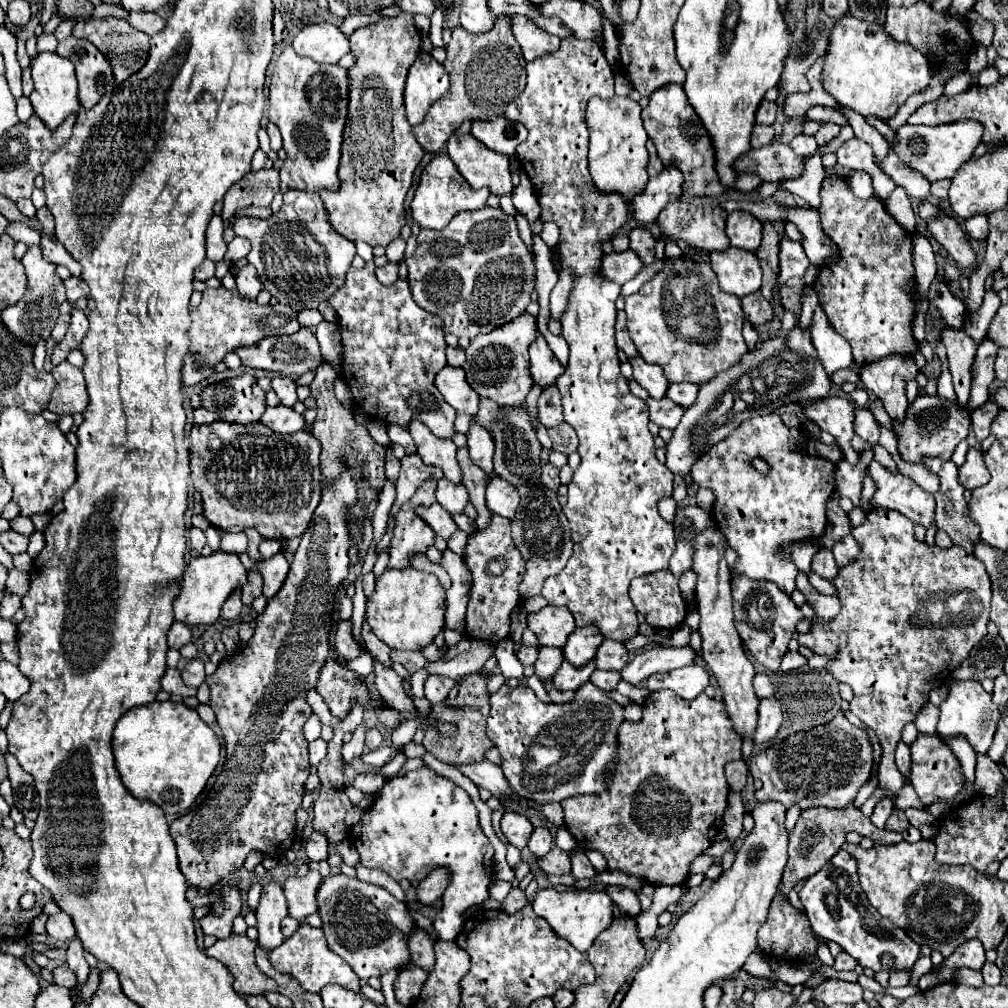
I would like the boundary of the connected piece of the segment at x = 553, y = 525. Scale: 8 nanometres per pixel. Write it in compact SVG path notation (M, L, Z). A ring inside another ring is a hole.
M482 399L480 411L476 413L476 423L488 427L488 433L494 439L494 473L502 477L504 481L512 483L512 487L520 493L520 507L516 509L516 517L512 519L512 539L516 547L520 549L524 561L526 561L526 575L520 583L522 597L534 597L540 595L542 583L546 577L556 575L564 569L564 563L572 555L572 541L570 541L570 527L566 521L566 515L558 503L556 491L550 487L544 487L540 483L542 463L540 463L540 451L542 445L536 439L536 433L530 425L528 407L498 407L492 399ZM500 411L508 411L508 419L504 423L496 423L494 417Z

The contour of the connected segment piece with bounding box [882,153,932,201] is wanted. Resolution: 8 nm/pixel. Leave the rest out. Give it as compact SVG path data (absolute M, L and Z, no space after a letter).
M888 153L888 157L882 161L882 171L894 179L896 185L904 187L906 193L916 201L930 199L930 181L924 179L916 169L908 167L898 155Z

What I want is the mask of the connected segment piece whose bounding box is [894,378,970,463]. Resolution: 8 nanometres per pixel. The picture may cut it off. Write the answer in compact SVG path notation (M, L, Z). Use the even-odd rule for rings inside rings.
M930 378L925 393L922 393L910 407L908 415L902 423L894 423L894 431L898 437L898 451L906 461L922 463L924 457L940 457L950 459L954 447L970 433L970 415L966 411L960 411L956 403L946 403L940 397L936 397L937 379Z

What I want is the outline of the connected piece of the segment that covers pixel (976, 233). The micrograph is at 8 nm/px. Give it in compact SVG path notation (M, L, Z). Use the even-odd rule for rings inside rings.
M974 215L972 219L964 221L964 231L972 239L986 239L988 237L988 217L986 215Z

